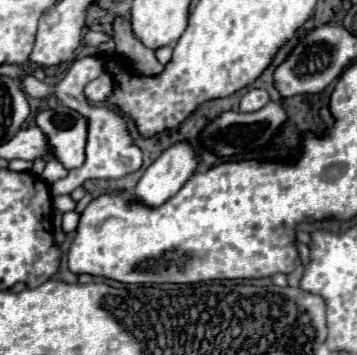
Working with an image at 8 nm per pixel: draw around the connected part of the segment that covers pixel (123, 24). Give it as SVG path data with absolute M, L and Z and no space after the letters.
M116 17L114 19L114 33L112 39L116 43L116 51L128 59L128 63L132 65L132 69L136 73L144 73L144 75L156 75L164 69L164 65L160 65L154 57L154 51L148 49L144 43L140 43L136 39L136 35L132 33L130 27L130 19L126 17Z

